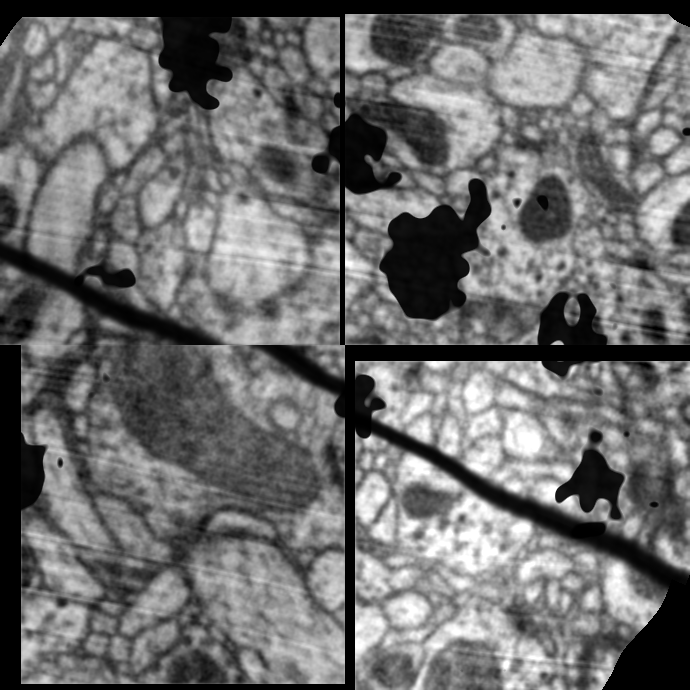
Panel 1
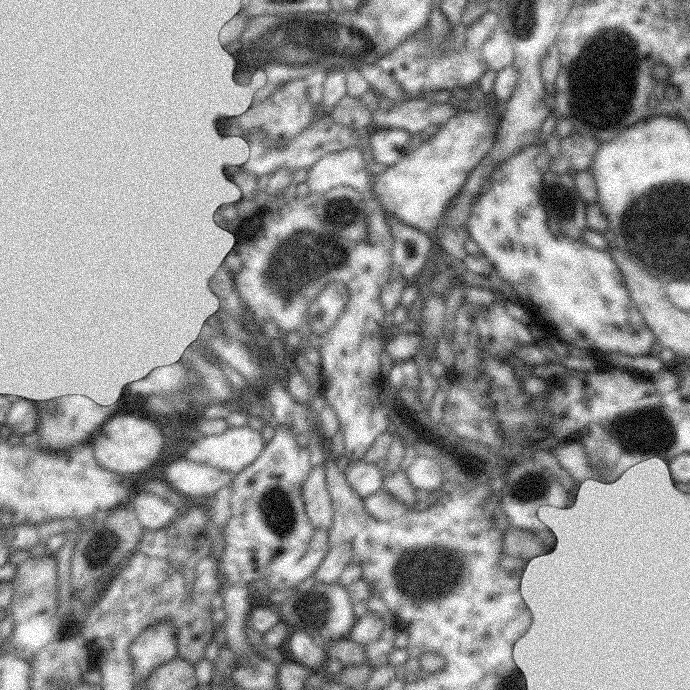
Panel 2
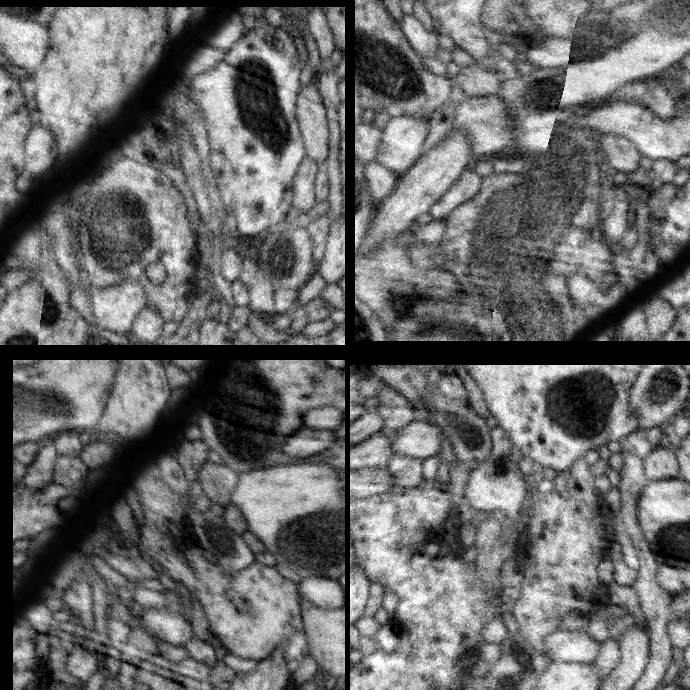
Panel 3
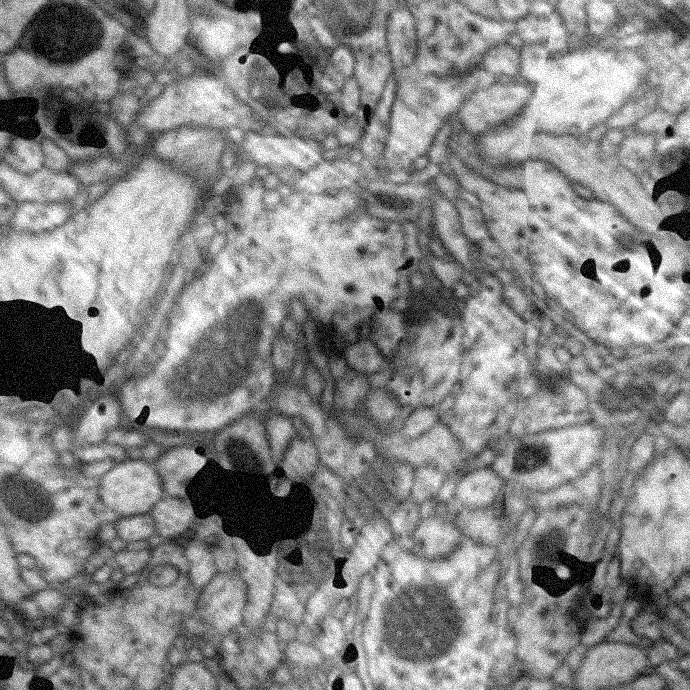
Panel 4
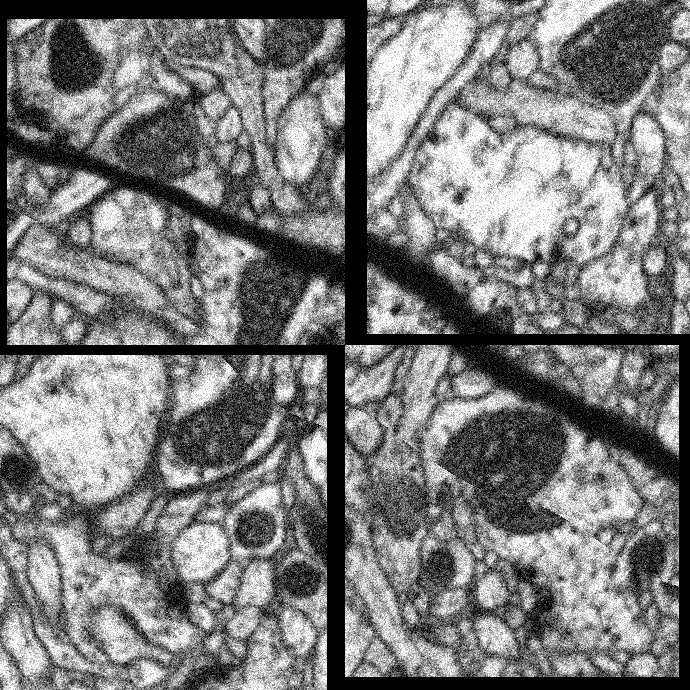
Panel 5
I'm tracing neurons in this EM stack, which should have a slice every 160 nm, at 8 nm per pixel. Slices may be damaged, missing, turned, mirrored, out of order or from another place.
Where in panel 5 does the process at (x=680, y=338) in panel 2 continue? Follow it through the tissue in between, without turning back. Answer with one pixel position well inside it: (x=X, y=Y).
(x=562, y=115)

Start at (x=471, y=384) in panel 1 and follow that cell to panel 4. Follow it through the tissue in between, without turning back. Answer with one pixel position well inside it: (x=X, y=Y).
(x=476, y=488)

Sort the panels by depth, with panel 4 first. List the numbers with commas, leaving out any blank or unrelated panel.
4, 5, 2, 3, 1

